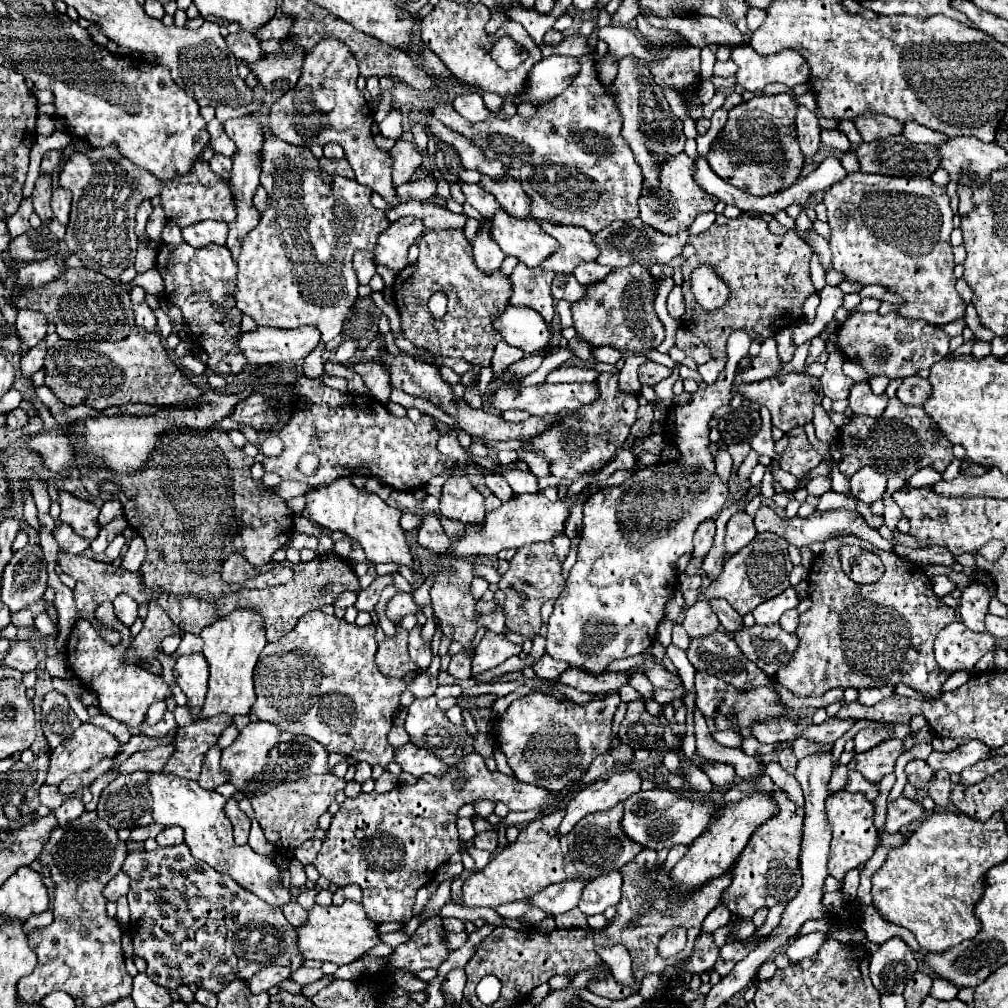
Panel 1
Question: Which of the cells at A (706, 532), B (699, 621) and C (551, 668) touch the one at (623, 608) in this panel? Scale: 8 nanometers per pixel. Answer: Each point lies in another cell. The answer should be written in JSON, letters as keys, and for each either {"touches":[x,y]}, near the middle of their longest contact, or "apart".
{"A":{"touches":[695,531]},"B":"apart","C":{"touches":[558,659]}}

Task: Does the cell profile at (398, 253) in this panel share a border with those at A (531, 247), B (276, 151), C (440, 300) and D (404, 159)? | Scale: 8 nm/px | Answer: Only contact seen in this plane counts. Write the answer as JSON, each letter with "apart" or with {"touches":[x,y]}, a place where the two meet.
{"A":"apart","B":{"touches":[379,235]},"C":"apart","D":"apart"}

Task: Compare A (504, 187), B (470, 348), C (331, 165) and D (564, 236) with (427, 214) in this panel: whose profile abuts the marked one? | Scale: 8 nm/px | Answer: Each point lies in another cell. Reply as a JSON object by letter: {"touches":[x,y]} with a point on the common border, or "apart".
{"A":"apart","B":{"touches":[444,229]},"C":"apart","D":"apart"}

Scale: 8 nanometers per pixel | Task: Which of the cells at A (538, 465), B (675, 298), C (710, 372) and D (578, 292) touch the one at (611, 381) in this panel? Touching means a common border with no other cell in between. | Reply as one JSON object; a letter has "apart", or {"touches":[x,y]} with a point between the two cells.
{"A":{"touches":[547,458]},"B":"apart","C":"apart","D":"apart"}

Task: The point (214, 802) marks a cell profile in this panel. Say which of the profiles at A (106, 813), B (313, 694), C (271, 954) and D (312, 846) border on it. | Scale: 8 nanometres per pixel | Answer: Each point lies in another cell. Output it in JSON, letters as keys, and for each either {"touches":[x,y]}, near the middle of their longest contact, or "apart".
{"A":{"touches":[151,796]},"B":"apart","C":{"touches":[230,877]},"D":"apart"}

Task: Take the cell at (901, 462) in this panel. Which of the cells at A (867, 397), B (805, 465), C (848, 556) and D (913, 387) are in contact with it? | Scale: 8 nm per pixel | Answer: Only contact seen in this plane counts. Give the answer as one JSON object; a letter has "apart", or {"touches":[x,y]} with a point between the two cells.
{"A":{"touches":[873,416]},"B":"apart","C":"apart","D":{"touches":[907,404]}}

